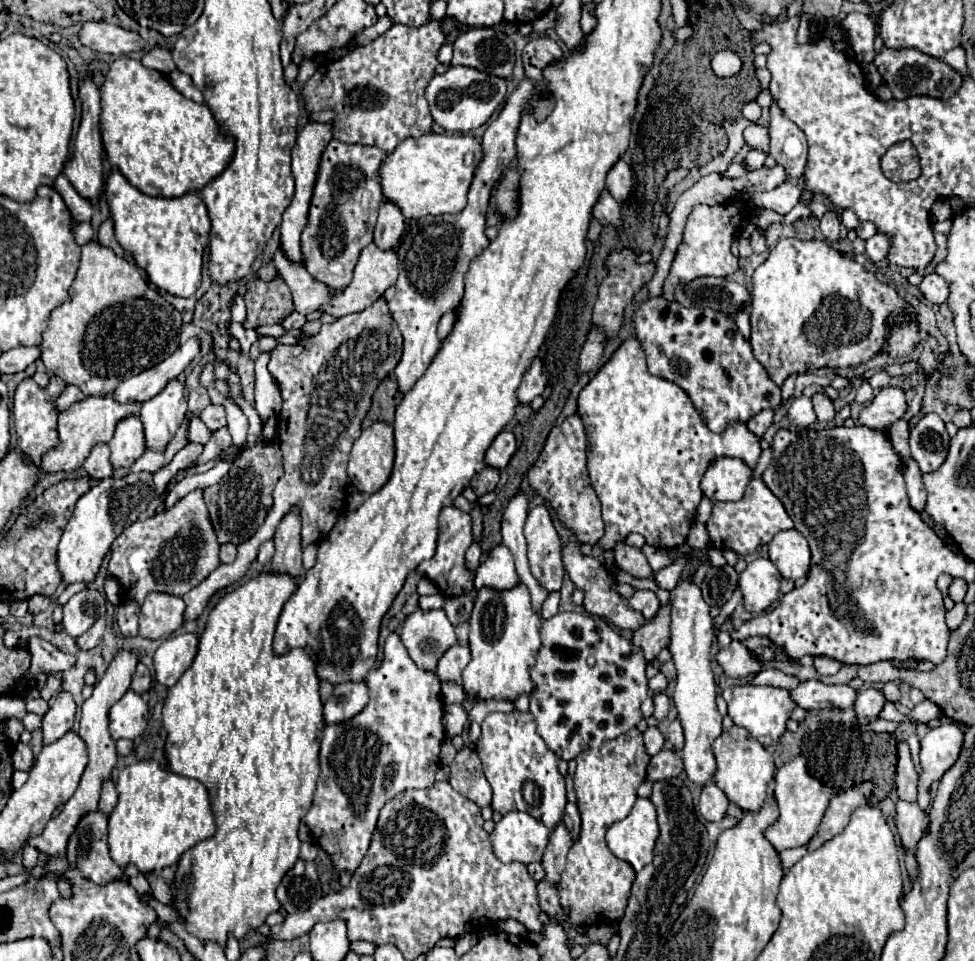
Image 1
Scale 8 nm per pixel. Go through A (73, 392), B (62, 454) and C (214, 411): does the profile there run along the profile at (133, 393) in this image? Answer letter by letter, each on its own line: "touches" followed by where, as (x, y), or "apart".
A: apart
B: touches (125, 401)
C: apart

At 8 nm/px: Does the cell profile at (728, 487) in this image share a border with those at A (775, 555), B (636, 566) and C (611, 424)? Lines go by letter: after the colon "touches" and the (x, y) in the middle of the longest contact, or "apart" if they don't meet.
A: apart
B: apart
C: touches (714, 459)

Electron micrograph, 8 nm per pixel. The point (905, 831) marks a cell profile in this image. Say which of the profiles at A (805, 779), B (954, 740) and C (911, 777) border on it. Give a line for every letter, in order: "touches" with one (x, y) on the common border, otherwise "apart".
A: apart
B: touches (920, 807)
C: touches (907, 801)

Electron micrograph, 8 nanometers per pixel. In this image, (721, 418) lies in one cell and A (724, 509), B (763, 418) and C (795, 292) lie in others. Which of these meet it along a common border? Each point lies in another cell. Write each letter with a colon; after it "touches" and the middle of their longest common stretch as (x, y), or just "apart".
A: apart
B: touches (758, 413)
C: touches (762, 364)

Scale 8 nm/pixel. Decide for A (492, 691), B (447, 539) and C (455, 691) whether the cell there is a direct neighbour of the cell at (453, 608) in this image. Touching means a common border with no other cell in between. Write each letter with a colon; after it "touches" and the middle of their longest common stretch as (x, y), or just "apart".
A: touches (473, 607)
B: touches (461, 595)
C: apart

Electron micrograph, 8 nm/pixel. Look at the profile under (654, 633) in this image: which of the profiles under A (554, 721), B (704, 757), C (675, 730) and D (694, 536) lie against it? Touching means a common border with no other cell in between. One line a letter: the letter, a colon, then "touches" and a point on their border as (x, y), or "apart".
A: touches (642, 650)
B: touches (670, 624)
C: apart
D: apart

